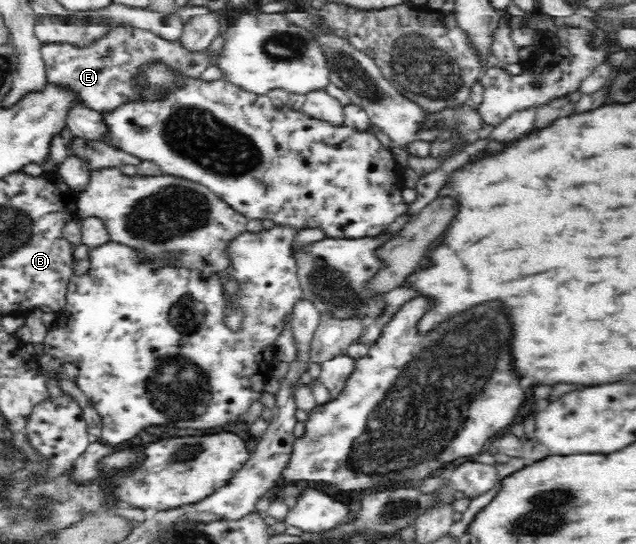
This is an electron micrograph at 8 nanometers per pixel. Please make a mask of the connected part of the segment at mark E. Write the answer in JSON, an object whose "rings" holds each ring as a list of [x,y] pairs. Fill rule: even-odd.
{"rings":[[[127,23],[110,26],[100,37],[90,40],[86,45],[75,45],[69,41],[41,43],[40,51],[46,70],[48,84],[54,84],[56,88],[68,90],[76,100],[87,105],[89,108],[102,113],[106,110],[113,110],[118,104],[125,101],[138,101],[137,91],[133,89],[132,78],[141,68],[142,64],[149,64],[151,60],[159,59],[169,64],[172,68],[182,72],[183,77],[197,79],[206,68],[217,66],[220,54],[209,52],[209,47],[199,50],[187,49],[181,38],[167,40],[151,30],[133,27]]]}

